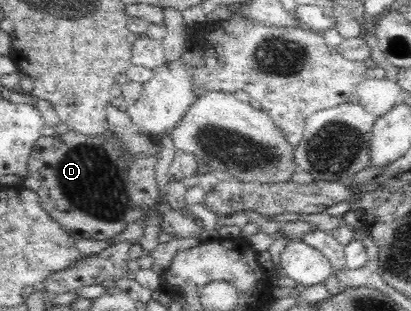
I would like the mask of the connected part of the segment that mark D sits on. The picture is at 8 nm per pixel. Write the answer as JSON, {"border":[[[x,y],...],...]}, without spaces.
{"border":[[[111,126],[113,136],[106,140],[102,136],[88,136],[67,130],[64,134],[55,134],[52,139],[40,137],[32,149],[28,175],[24,177],[21,187],[38,195],[40,206],[54,222],[60,225],[75,240],[108,240],[116,238],[128,223],[139,221],[148,213],[152,206],[160,201],[160,189],[156,181],[155,165],[159,155],[132,155],[132,161],[125,161],[129,150],[124,147],[120,137],[116,136]]]}

